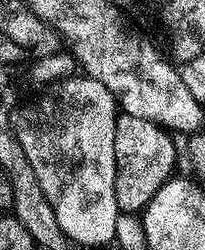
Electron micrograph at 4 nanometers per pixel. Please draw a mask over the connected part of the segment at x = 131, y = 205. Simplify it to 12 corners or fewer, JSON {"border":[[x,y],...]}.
{"border":[[122,112],[115,199],[140,214],[174,176],[169,130]]}

